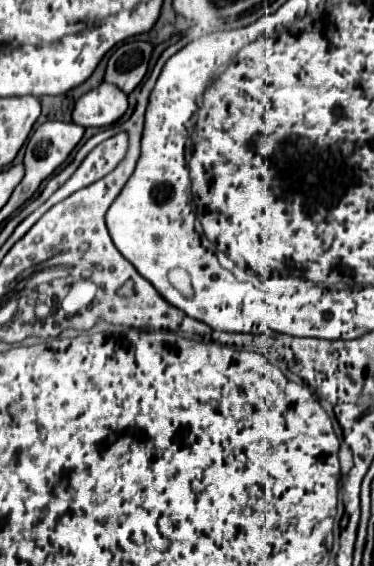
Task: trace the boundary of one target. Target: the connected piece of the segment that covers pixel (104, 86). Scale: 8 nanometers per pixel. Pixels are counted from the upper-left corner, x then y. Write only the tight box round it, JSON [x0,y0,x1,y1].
[72,82,128,128]

